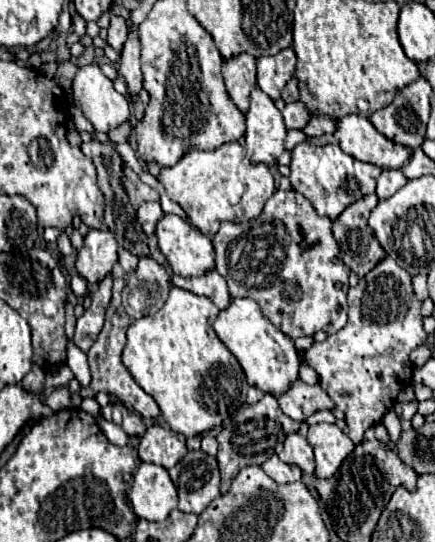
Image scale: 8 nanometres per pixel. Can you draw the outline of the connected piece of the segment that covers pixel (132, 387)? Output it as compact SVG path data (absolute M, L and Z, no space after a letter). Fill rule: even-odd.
M115 276L113 300L111 300L111 304L107 308L107 314L105 314L105 326L103 326L99 338L95 340L95 344L91 346L91 350L87 352L93 378L91 378L91 384L87 388L79 388L79 396L81 398L93 398L99 392L107 392L107 394L115 396L117 400L121 400L129 410L139 412L145 418L147 424L153 424L161 416L161 410L159 410L157 402L133 380L133 376L129 374L129 370L121 362L121 352L123 352L123 346L125 346L125 332L127 332L127 326L129 326L129 316L127 316L127 312L121 306L123 284L125 284L123 276Z

